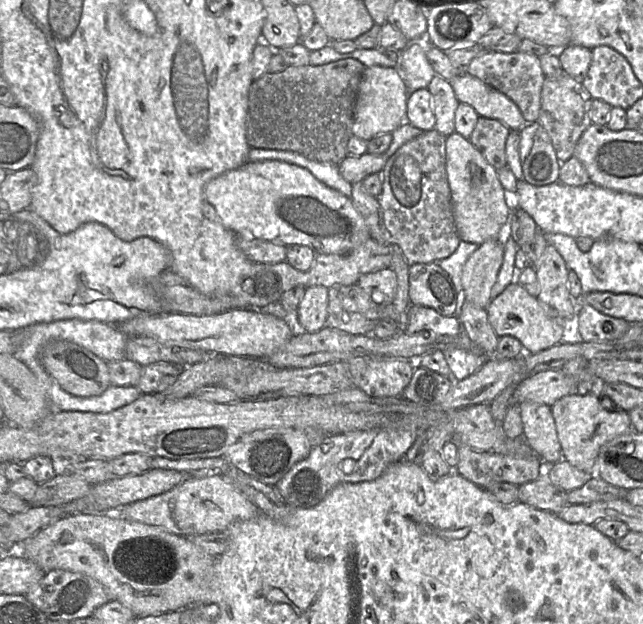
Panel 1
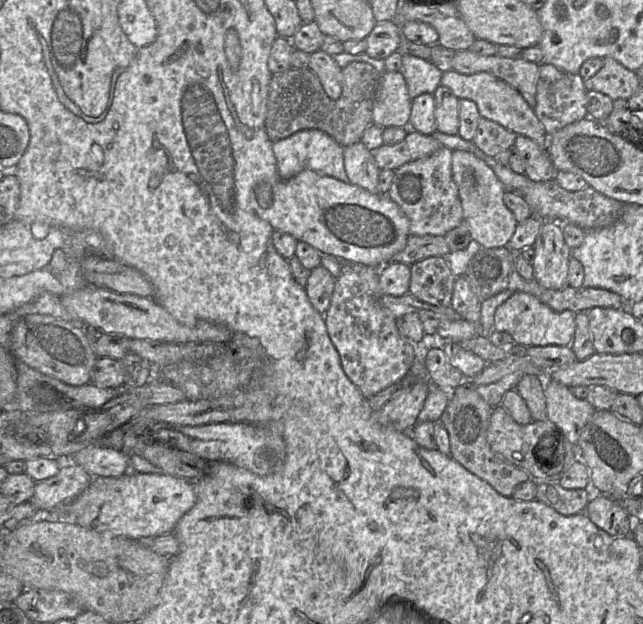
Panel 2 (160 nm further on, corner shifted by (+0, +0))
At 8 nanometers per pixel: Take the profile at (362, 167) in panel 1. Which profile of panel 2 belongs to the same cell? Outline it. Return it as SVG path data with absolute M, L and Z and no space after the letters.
M409 130L399 143L383 144L373 152L374 160L380 170L396 170L403 164L429 156L443 147L442 143L431 135Z

